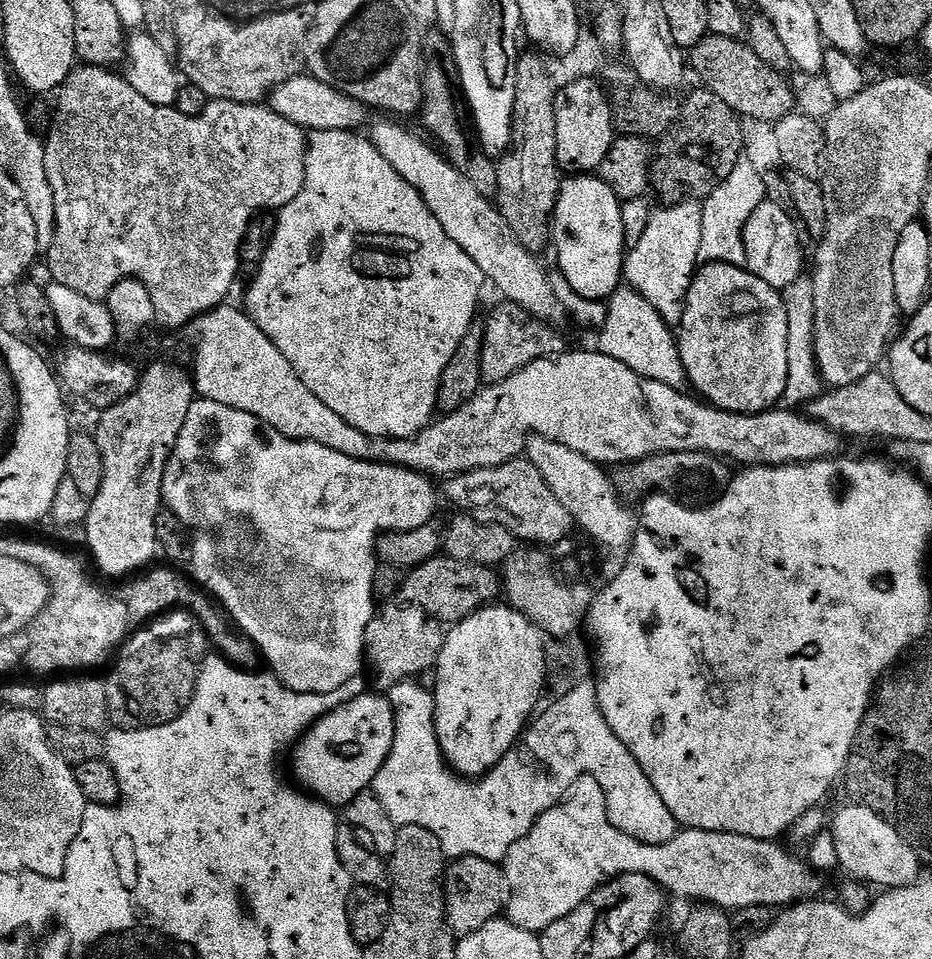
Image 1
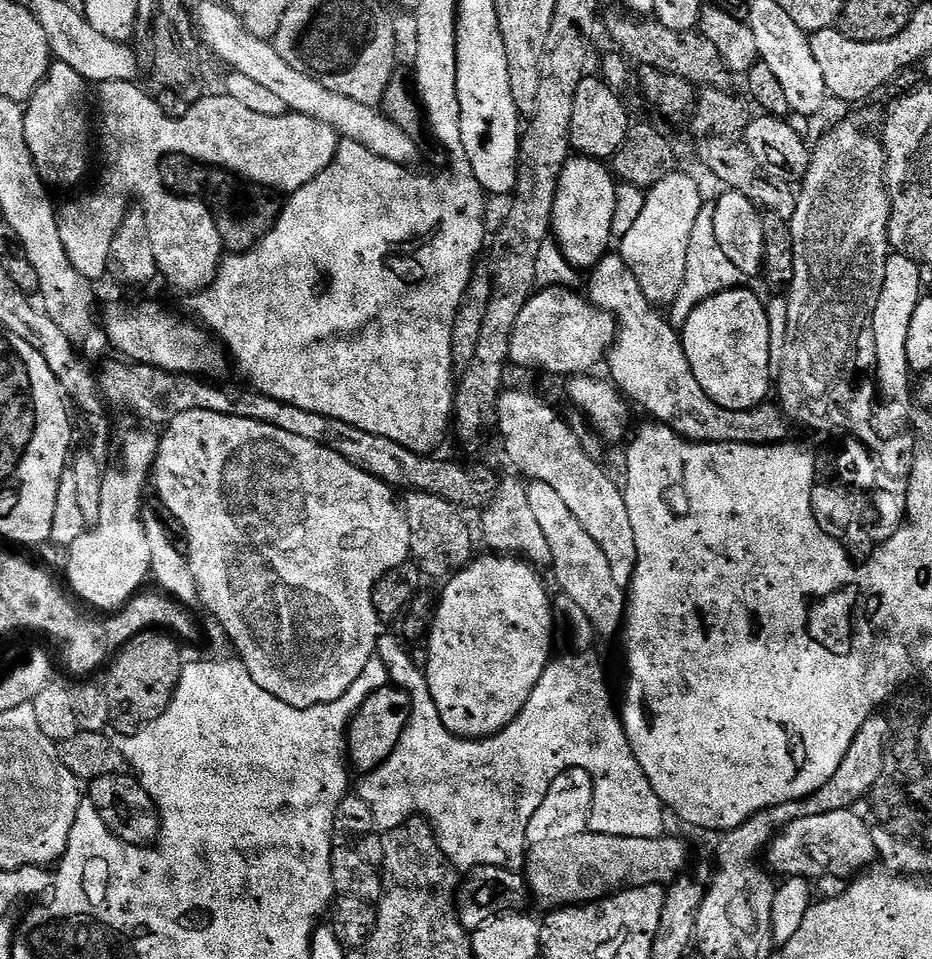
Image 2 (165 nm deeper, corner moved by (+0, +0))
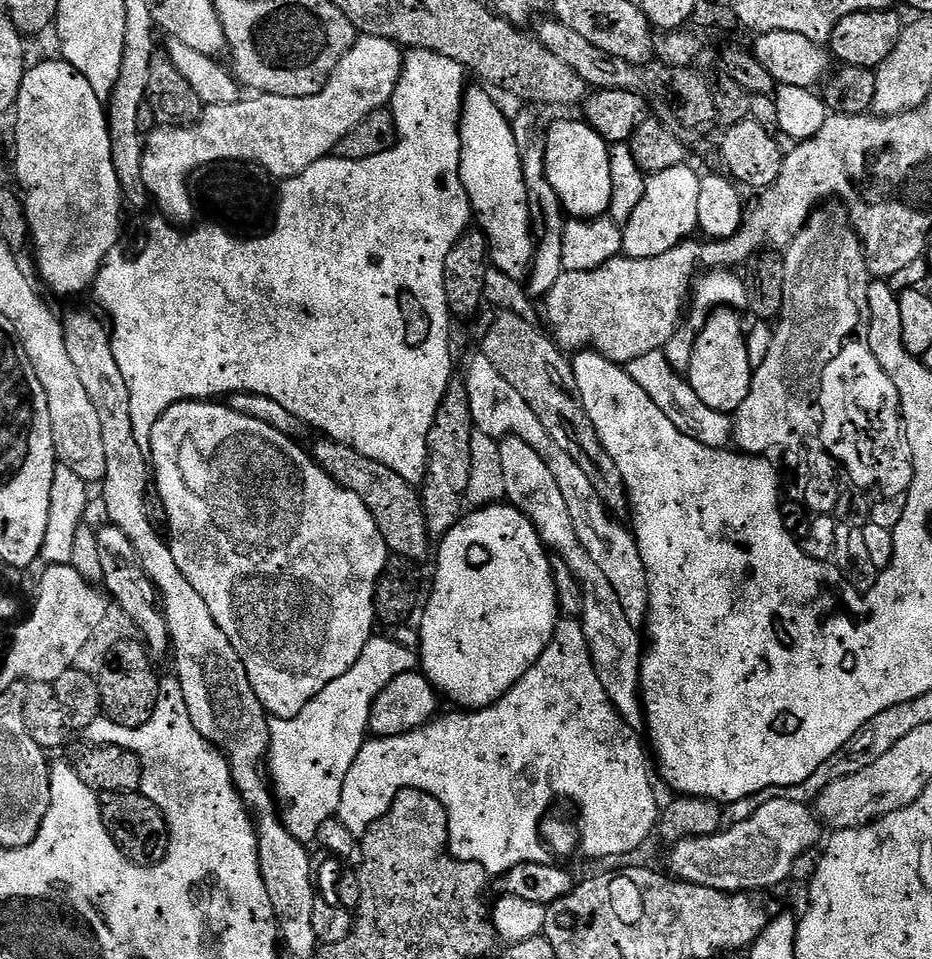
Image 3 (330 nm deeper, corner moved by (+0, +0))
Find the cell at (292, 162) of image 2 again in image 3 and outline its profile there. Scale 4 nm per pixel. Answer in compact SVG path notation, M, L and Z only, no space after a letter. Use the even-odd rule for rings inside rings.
M361 35L354 47L342 58L332 77L324 84L318 94L310 94L306 98L286 98L285 96L257 95L256 100L242 98L229 104L209 104L205 107L200 119L187 126L157 127L146 136L144 161L142 162L142 178L148 195L161 208L163 215L171 223L184 226L194 212L194 201L188 193L188 177L196 168L204 164L213 164L219 160L244 160L257 169L268 173L269 177L287 178L302 174L314 162L331 157L336 147L362 122L378 108L388 108L392 103L392 95L398 87L398 78L404 69L405 53L395 40L387 40L378 36Z

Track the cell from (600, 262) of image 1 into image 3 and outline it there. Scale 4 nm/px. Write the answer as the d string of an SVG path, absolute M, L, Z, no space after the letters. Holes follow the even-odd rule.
M583 119L556 120L546 128L545 177L560 200L561 209L569 217L595 220L608 211L610 182L609 143Z

